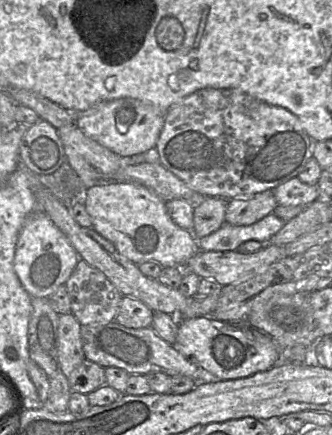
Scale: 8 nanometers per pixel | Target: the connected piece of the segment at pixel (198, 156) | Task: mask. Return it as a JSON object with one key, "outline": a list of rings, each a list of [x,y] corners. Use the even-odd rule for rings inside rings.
{"outline":[[[206,88],[186,96],[165,113],[155,149],[159,163],[190,189],[230,200],[272,190],[295,178],[313,157],[314,141],[289,110],[266,104],[237,89]]]}

